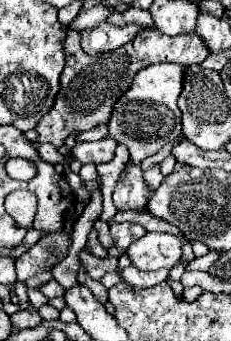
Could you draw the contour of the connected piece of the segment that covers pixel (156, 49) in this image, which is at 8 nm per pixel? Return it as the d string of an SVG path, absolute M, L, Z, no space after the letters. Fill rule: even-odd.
M155 26L151 28L139 28L139 34L129 44L101 56L89 56L81 48L81 32L69 30L65 38L65 56L67 64L61 74L61 92L57 96L57 106L51 108L47 116L41 118L41 124L37 124L39 142L51 142L55 148L65 144L65 138L71 132L85 132L97 124L107 124L109 112L113 110L113 104L117 102L117 96L129 88L133 76L151 64L159 62L175 62L175 64L201 64L209 56L207 44L197 36L195 32L179 34L179 36L167 36Z

